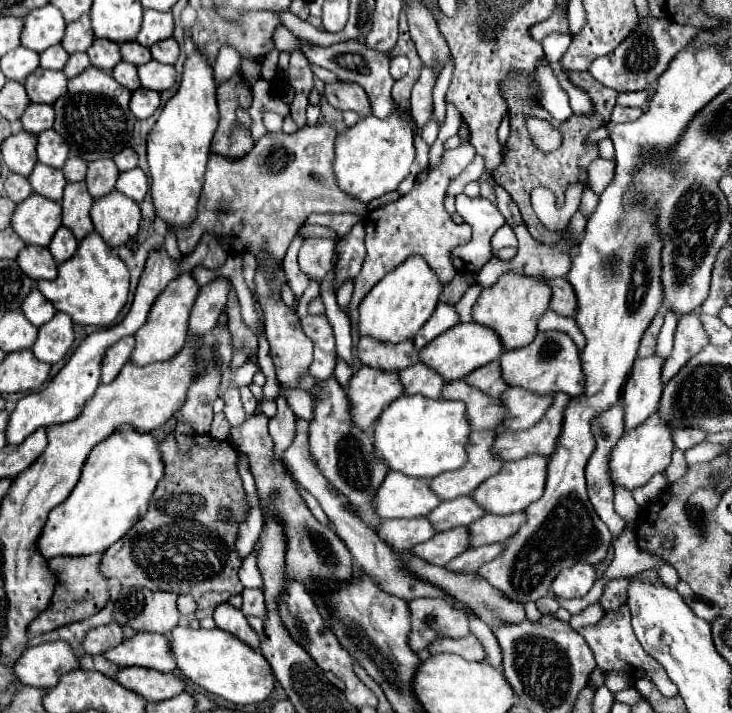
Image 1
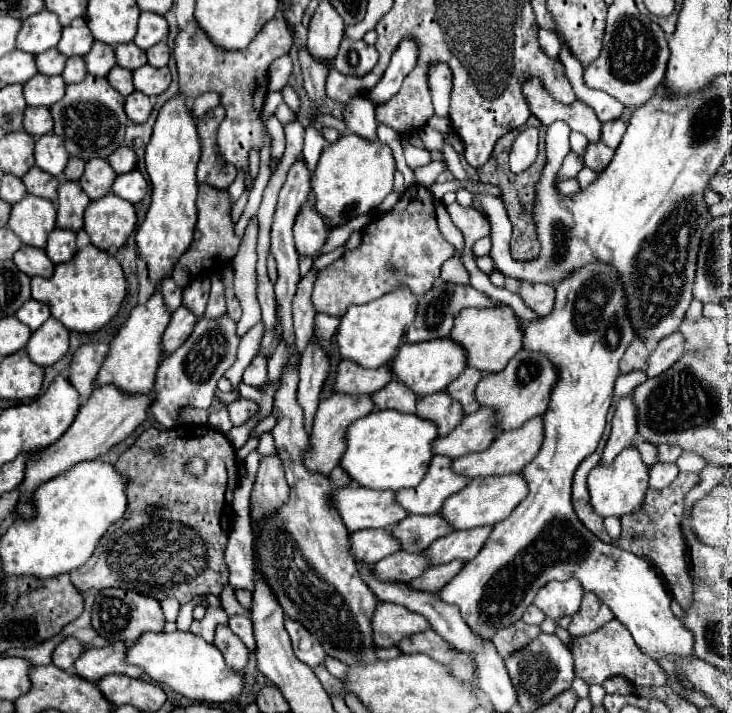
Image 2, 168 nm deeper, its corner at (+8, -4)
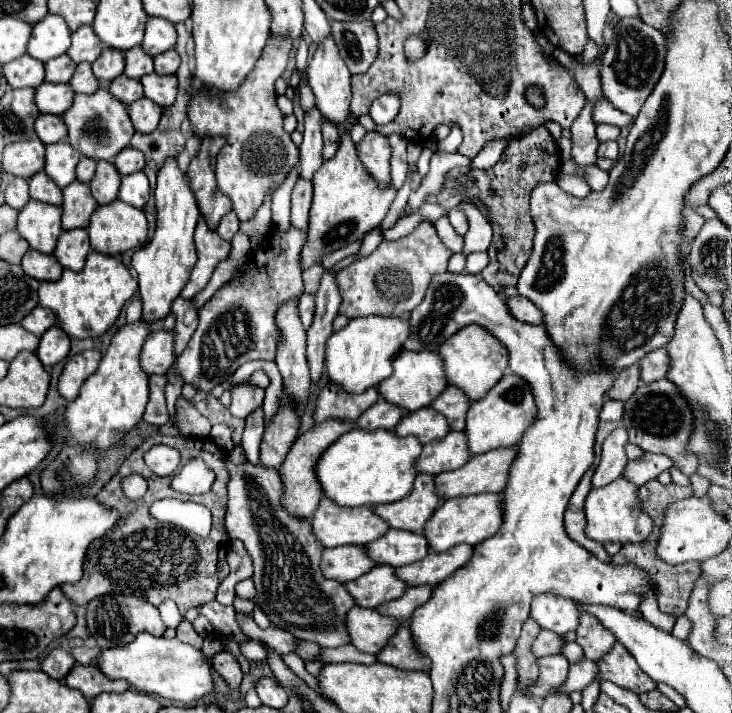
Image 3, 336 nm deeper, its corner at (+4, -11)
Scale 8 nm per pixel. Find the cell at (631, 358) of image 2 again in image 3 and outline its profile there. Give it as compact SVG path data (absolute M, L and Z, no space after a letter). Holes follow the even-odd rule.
M637 364L625 368L625 372L619 372L613 386L607 390L607 396L613 400L621 400L625 402L639 386L639 372L637 372Z

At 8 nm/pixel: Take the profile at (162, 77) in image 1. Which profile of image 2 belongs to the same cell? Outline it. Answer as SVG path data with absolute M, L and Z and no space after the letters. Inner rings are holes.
M143 65L141 69L133 71L133 83L135 83L135 89L145 95L159 95L169 87L171 73L167 67L155 69L151 65Z

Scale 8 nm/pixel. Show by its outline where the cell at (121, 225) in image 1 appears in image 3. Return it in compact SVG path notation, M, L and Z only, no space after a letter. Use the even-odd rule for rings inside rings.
M113 200L93 212L87 232L93 250L113 256L131 248L141 248L147 240L147 228L143 210L123 200Z

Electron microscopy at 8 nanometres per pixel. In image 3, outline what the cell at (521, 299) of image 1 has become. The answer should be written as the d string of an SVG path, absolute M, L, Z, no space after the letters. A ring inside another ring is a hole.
M475 324L469 328L461 328L461 332L445 340L445 344L441 344L437 352L443 358L443 370L445 370L447 384L459 388L469 400L477 400L485 396L485 392L489 392L493 384L501 380L501 376L505 374L509 366L507 364L509 354L505 352L505 348L501 348L501 344L497 344L497 340L489 336L489 332L481 332L481 328L477 328Z

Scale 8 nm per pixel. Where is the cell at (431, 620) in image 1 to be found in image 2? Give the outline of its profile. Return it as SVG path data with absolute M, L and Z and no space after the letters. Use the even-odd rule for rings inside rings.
M379 603L373 617L373 639L379 647L397 647L405 637L427 631L429 621L395 603Z

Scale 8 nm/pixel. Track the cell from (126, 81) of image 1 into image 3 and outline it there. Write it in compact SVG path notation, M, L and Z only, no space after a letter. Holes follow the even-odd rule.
M123 74L123 76L117 76L117 78L111 82L109 92L111 92L117 100L121 100L123 104L131 104L133 100L143 98L141 82L139 82L139 80L133 80L133 78L127 78L125 74Z

